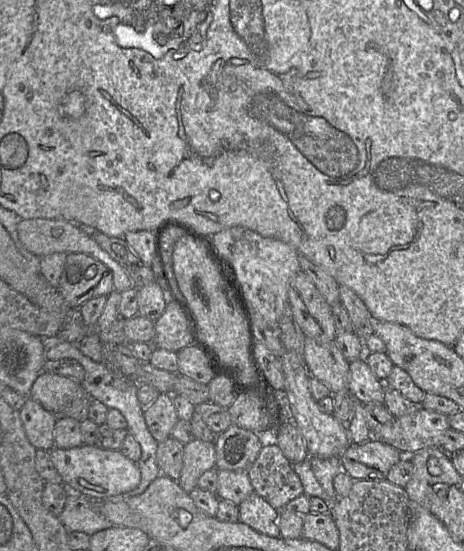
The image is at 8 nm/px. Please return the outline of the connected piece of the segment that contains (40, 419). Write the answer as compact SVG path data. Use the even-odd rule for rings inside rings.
M27 398L18 410L25 434L30 443L38 450L54 448L54 427L58 416L46 410L37 401Z

